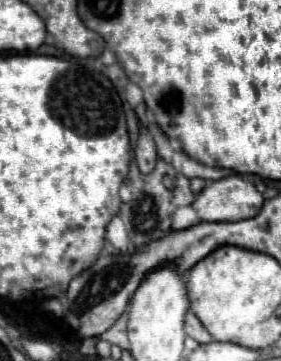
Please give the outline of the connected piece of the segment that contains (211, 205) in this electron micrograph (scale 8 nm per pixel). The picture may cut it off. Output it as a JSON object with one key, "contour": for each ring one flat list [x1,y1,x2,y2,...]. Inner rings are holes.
{"contour":[[234,174,206,186,194,198,192,208,206,222,238,222,242,218,254,218,262,202,264,198,254,184]]}

